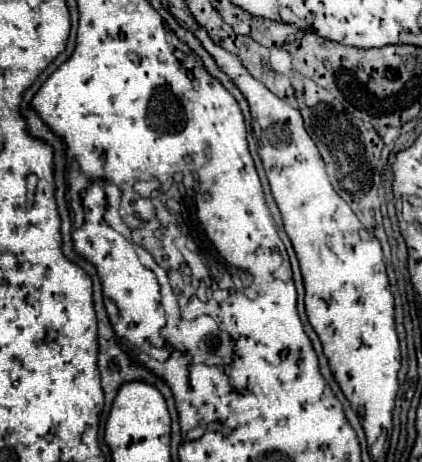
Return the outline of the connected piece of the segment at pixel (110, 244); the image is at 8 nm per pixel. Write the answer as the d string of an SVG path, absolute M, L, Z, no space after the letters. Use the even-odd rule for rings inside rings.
M92 183L82 191L82 209L84 209L84 223L82 227L74 229L72 243L74 251L90 261L98 277L102 281L102 295L104 295L104 309L112 323L116 335L124 335L124 339L142 351L144 339L154 339L160 335L160 329L166 325L164 311L160 309L160 287L152 271L148 271L136 257L134 245L126 241L120 233L116 233L104 221L106 209L106 195L100 185ZM128 329L132 329L128 333Z

